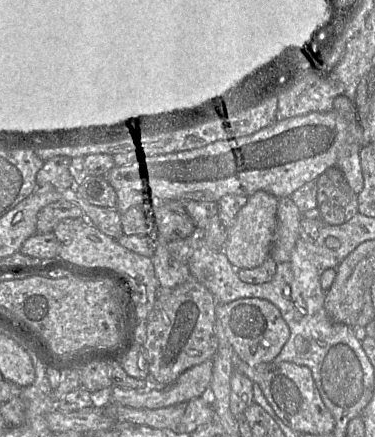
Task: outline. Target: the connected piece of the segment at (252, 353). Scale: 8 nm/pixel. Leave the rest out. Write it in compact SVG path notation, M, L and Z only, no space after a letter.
M242 298L216 305L216 320L221 322L235 354L248 365L271 362L290 337L290 330L279 309L259 298Z

